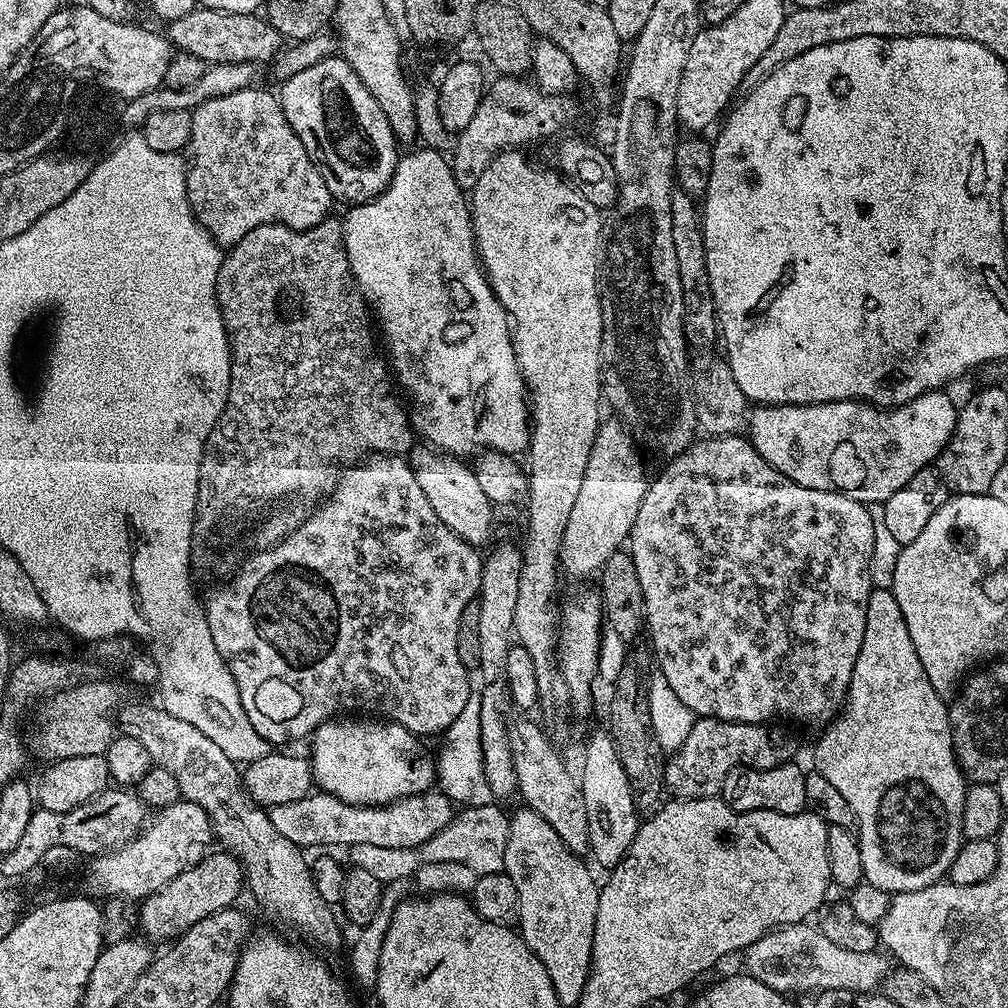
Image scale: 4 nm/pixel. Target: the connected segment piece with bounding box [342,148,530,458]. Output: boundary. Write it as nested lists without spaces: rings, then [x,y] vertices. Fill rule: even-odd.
[[[420,148],[417,152],[406,153],[405,156],[403,153],[397,159],[396,169],[390,182],[381,190],[380,195],[372,200],[367,200],[365,204],[353,204],[347,211],[348,213],[342,216],[346,258],[350,262],[352,276],[356,279],[361,294],[364,295],[369,309],[374,313],[379,335],[382,340],[382,335],[384,335],[384,340],[388,343],[386,356],[390,361],[391,371],[398,384],[398,379],[400,379],[401,386],[408,391],[408,396],[412,399],[410,423],[413,429],[419,435],[421,432],[428,439],[425,441],[431,447],[457,458],[468,458],[468,455],[471,457],[477,450],[495,450],[505,454],[523,453],[527,449],[530,439],[530,397],[524,386],[518,358],[514,354],[508,314],[498,302],[496,295],[493,294],[492,288],[488,284],[488,277],[480,263],[480,257],[476,254],[476,239],[472,233],[472,210],[469,197],[466,195],[465,189],[458,186],[452,173],[451,163],[446,159],[445,153],[443,156],[442,153],[435,152],[432,148]]]

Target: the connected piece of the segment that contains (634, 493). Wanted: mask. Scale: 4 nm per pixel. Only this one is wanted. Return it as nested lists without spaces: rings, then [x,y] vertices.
[[[605,419],[596,432],[594,446],[590,450],[590,462],[586,462],[586,474],[582,474],[582,487],[578,490],[574,510],[570,510],[570,522],[566,522],[566,530],[562,534],[559,571],[564,576],[595,577],[606,558],[625,547],[632,534],[634,518],[638,518],[638,506],[642,506],[642,498],[650,483],[650,476],[644,473],[644,464],[636,453],[638,448],[628,429],[619,419],[611,419]]]

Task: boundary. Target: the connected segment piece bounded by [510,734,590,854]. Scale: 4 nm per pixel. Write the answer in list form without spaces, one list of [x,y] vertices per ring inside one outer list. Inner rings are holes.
[[[510,735],[510,754],[514,758],[514,774],[516,775],[516,790],[519,799],[524,799],[523,803],[532,808],[546,822],[550,822],[550,827],[554,829],[554,834],[562,838],[565,846],[574,853],[584,854],[588,852],[590,842],[590,826],[586,822],[586,801],[582,798],[580,781],[568,768],[564,768],[564,760],[559,752],[542,736],[518,736]]]

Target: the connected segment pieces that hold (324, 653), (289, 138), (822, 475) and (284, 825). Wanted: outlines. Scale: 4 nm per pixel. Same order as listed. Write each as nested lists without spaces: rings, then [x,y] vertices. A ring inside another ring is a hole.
[[[372,454],[367,458],[353,463],[351,466],[345,467],[344,472],[340,476],[340,481],[336,484],[336,489],[331,489],[330,498],[325,499],[323,503],[317,507],[315,513],[308,517],[307,522],[296,532],[291,532],[286,539],[279,540],[277,544],[270,548],[262,548],[252,553],[239,568],[236,569],[234,575],[221,588],[216,588],[208,596],[208,604],[203,605],[202,611],[208,618],[209,628],[213,634],[214,644],[218,648],[219,654],[228,663],[230,674],[233,675],[234,682],[237,683],[238,694],[241,696],[242,710],[246,712],[251,726],[269,741],[272,746],[288,746],[291,740],[300,740],[311,737],[322,722],[339,717],[341,714],[375,714],[380,718],[387,718],[393,724],[401,724],[406,726],[406,730],[415,732],[417,737],[432,736],[435,732],[444,734],[448,731],[449,726],[454,722],[454,718],[458,718],[458,714],[462,714],[462,709],[466,707],[466,702],[474,694],[474,688],[468,685],[468,672],[464,669],[464,660],[460,657],[460,619],[464,616],[464,611],[468,608],[468,603],[477,599],[480,590],[480,570],[482,567],[482,556],[473,545],[468,544],[462,538],[458,538],[458,534],[454,534],[454,530],[450,530],[450,526],[446,526],[446,522],[442,522],[442,518],[438,518],[438,514],[434,514],[430,501],[426,499],[426,494],[422,494],[422,486],[418,486],[418,478],[414,478],[412,473],[412,465],[403,455],[400,454]]]
[[[245,90],[232,94],[226,94],[224,97],[210,98],[209,101],[202,102],[197,108],[191,110],[192,129],[190,130],[190,142],[187,151],[192,152],[186,160],[186,186],[188,187],[188,201],[192,207],[194,218],[201,224],[210,235],[216,239],[216,243],[221,246],[231,246],[236,244],[242,238],[246,238],[246,234],[250,234],[250,230],[254,230],[263,224],[284,224],[288,228],[309,228],[310,226],[318,226],[318,222],[329,219],[328,212],[334,205],[334,197],[330,194],[330,190],[326,190],[326,182],[322,182],[322,174],[314,166],[314,162],[310,158],[310,154],[306,154],[306,146],[302,146],[302,142],[298,138],[298,134],[294,134],[294,130],[290,126],[290,122],[286,122],[286,114],[282,110],[279,99],[275,95],[272,96],[268,92],[254,92],[255,90]]]
[[[944,390],[927,392],[918,398],[914,398],[909,404],[903,404],[891,410],[877,408],[874,404],[865,404],[862,400],[835,400],[821,404],[762,404],[751,409],[746,436],[747,439],[751,440],[754,450],[758,454],[762,454],[762,458],[766,458],[766,462],[770,462],[770,466],[774,466],[786,478],[798,482],[798,486],[806,486],[810,490],[846,493],[848,496],[854,497],[856,501],[867,505],[884,503],[896,494],[902,486],[910,482],[910,479],[914,478],[914,474],[922,466],[932,463],[933,458],[938,456],[948,444],[949,438],[952,437],[958,408],[957,405],[952,405],[952,400],[946,393],[947,391]]]
[[[316,790],[298,798],[298,802],[286,802],[282,806],[269,808],[267,813],[274,830],[302,850],[306,847],[323,849],[326,844],[344,844],[352,848],[358,843],[419,848],[452,821],[454,805],[451,798],[439,790],[420,792],[417,796],[402,796],[390,804],[375,806],[347,804],[329,792]]]

